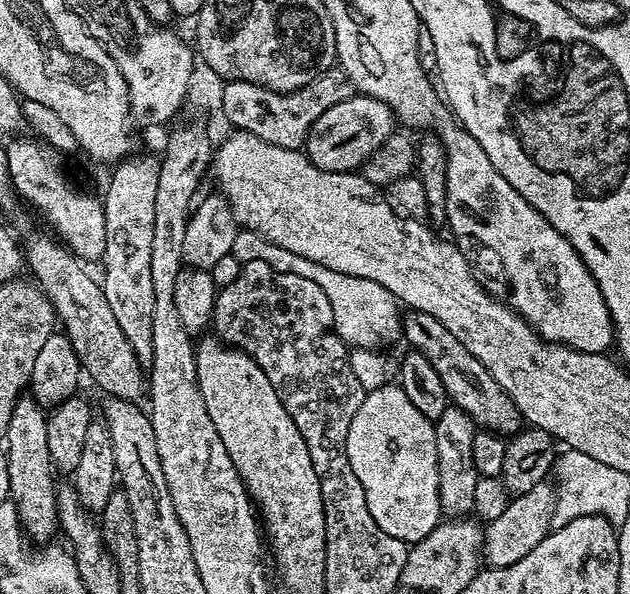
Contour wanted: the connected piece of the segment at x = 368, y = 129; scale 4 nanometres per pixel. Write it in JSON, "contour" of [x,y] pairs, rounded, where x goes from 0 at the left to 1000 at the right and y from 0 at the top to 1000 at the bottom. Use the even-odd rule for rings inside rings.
{"contour":[[[560,158],[557,167],[537,170],[517,184],[492,217],[481,244],[490,271],[513,288],[565,288],[630,219],[629,195],[622,182],[586,160]]]}

